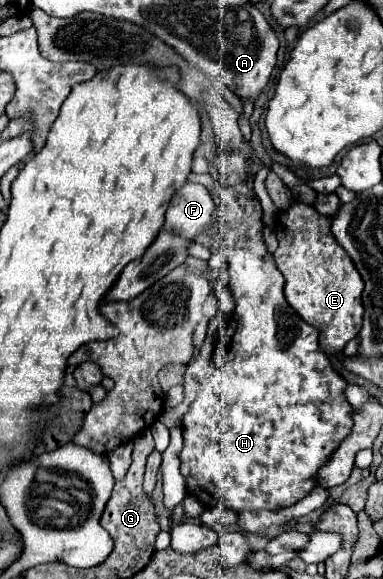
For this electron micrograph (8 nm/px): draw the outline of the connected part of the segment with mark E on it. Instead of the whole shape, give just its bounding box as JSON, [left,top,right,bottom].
[274,201,364,355]

